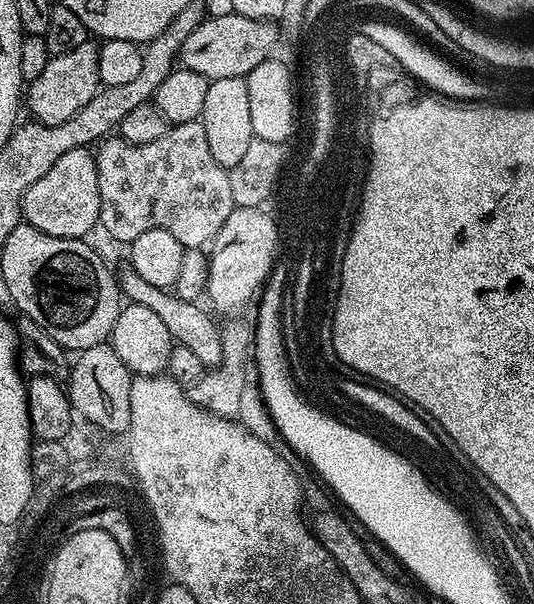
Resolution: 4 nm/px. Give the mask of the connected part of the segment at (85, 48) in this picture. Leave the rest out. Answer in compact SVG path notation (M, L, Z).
M89 42L74 46L74 50L66 54L49 56L46 70L42 70L42 74L38 74L26 88L26 108L32 111L31 119L46 126L58 126L82 110L102 87L98 74L99 53L99 47Z

